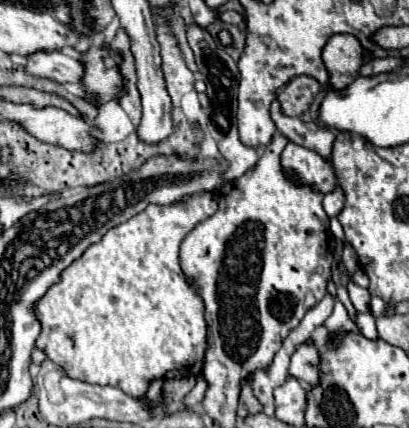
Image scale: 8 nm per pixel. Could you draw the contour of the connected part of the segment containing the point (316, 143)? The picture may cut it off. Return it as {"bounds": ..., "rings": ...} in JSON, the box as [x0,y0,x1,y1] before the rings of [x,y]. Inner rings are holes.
{"bounds":[271,101,333,159],"rings":[[[273,101],[271,105],[271,119],[277,125],[277,131],[285,135],[289,141],[303,147],[311,147],[325,159],[331,157],[331,145],[333,145],[331,129],[317,123],[303,123],[297,117],[285,117],[277,101]]]}

